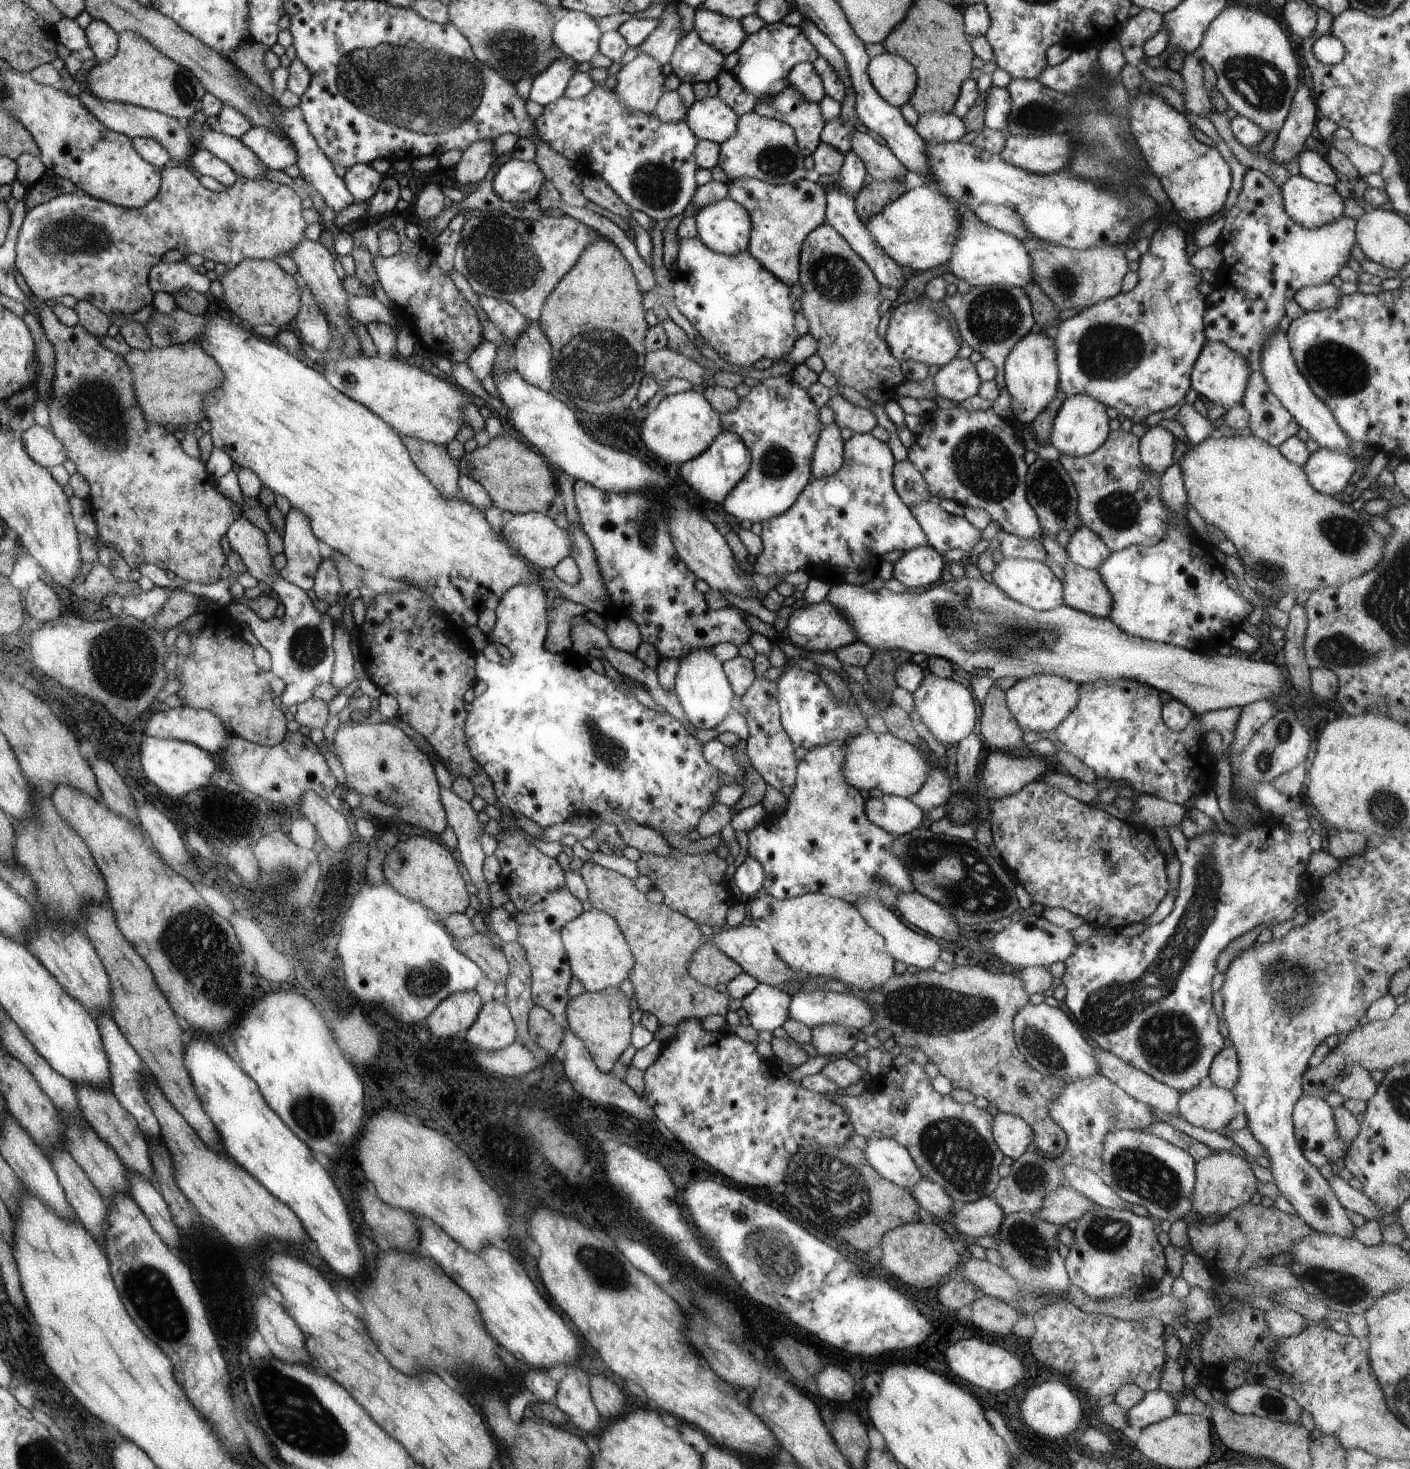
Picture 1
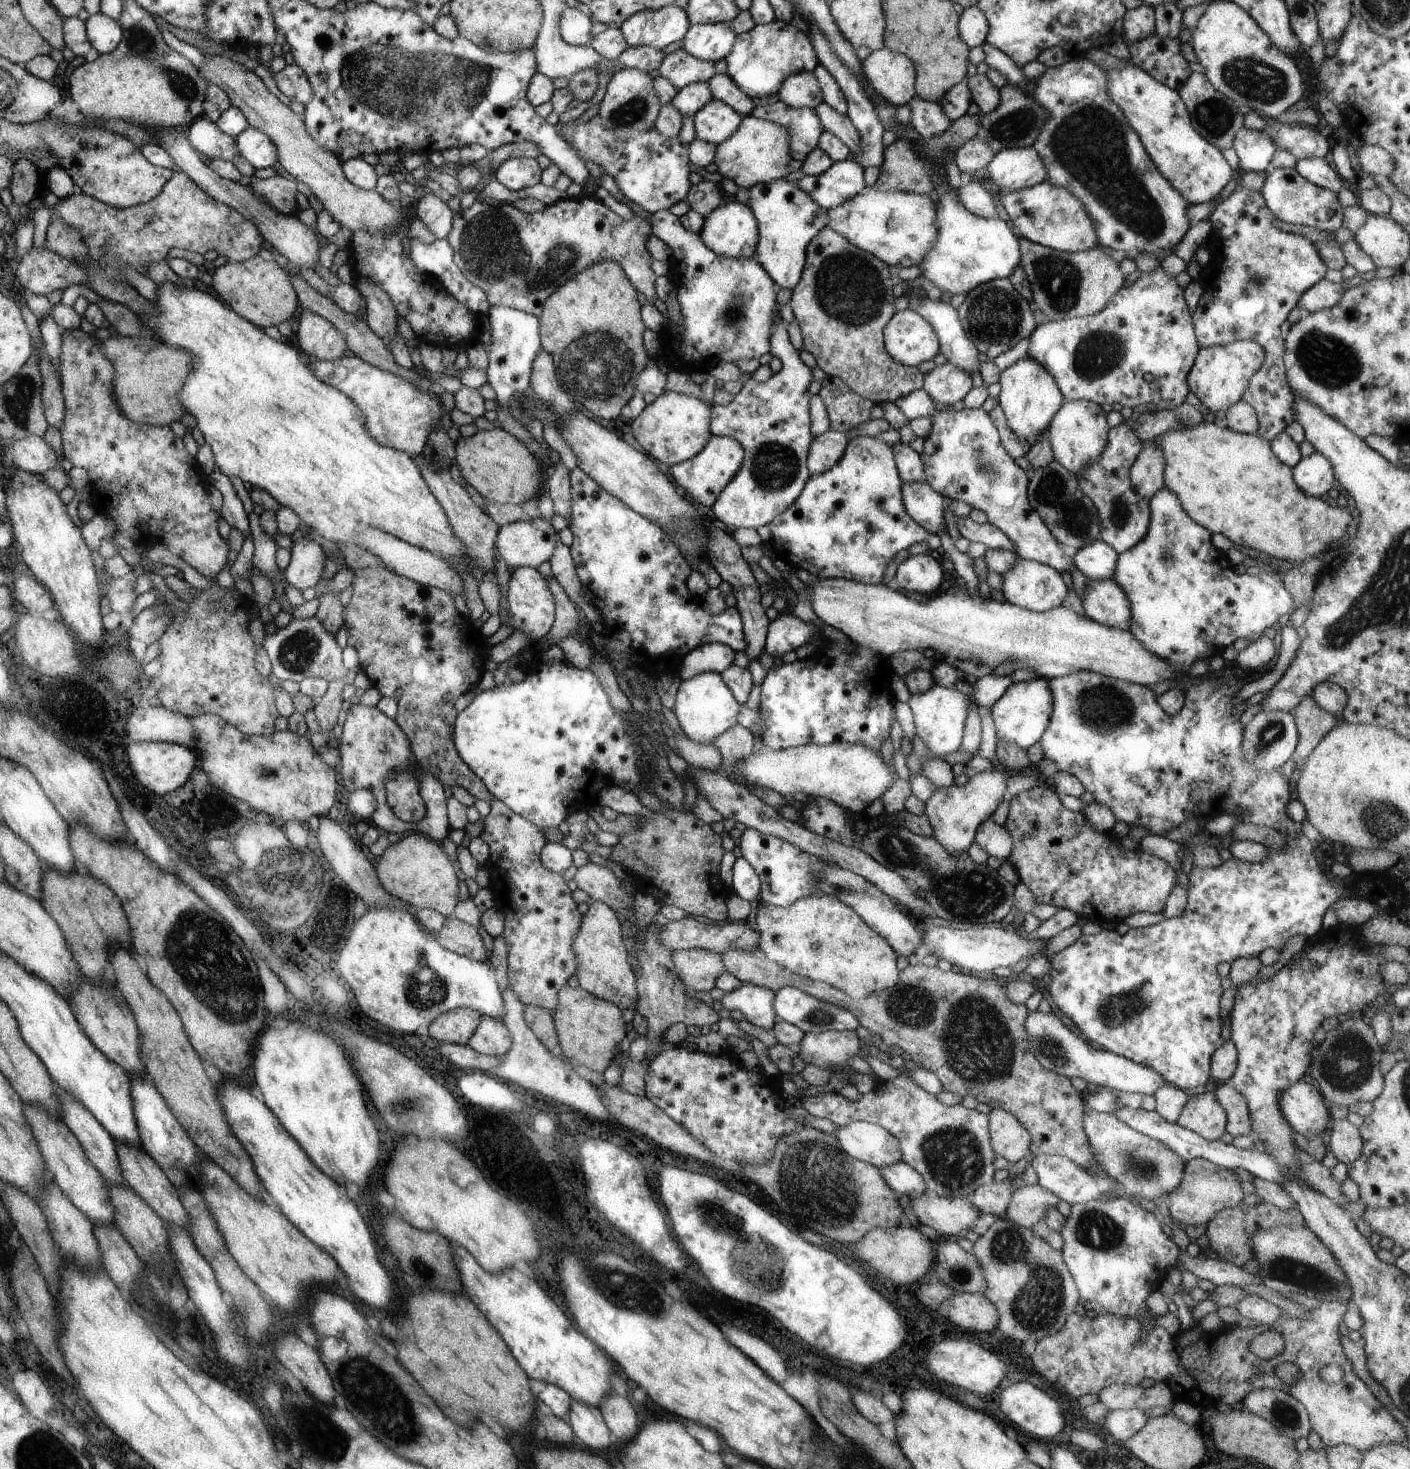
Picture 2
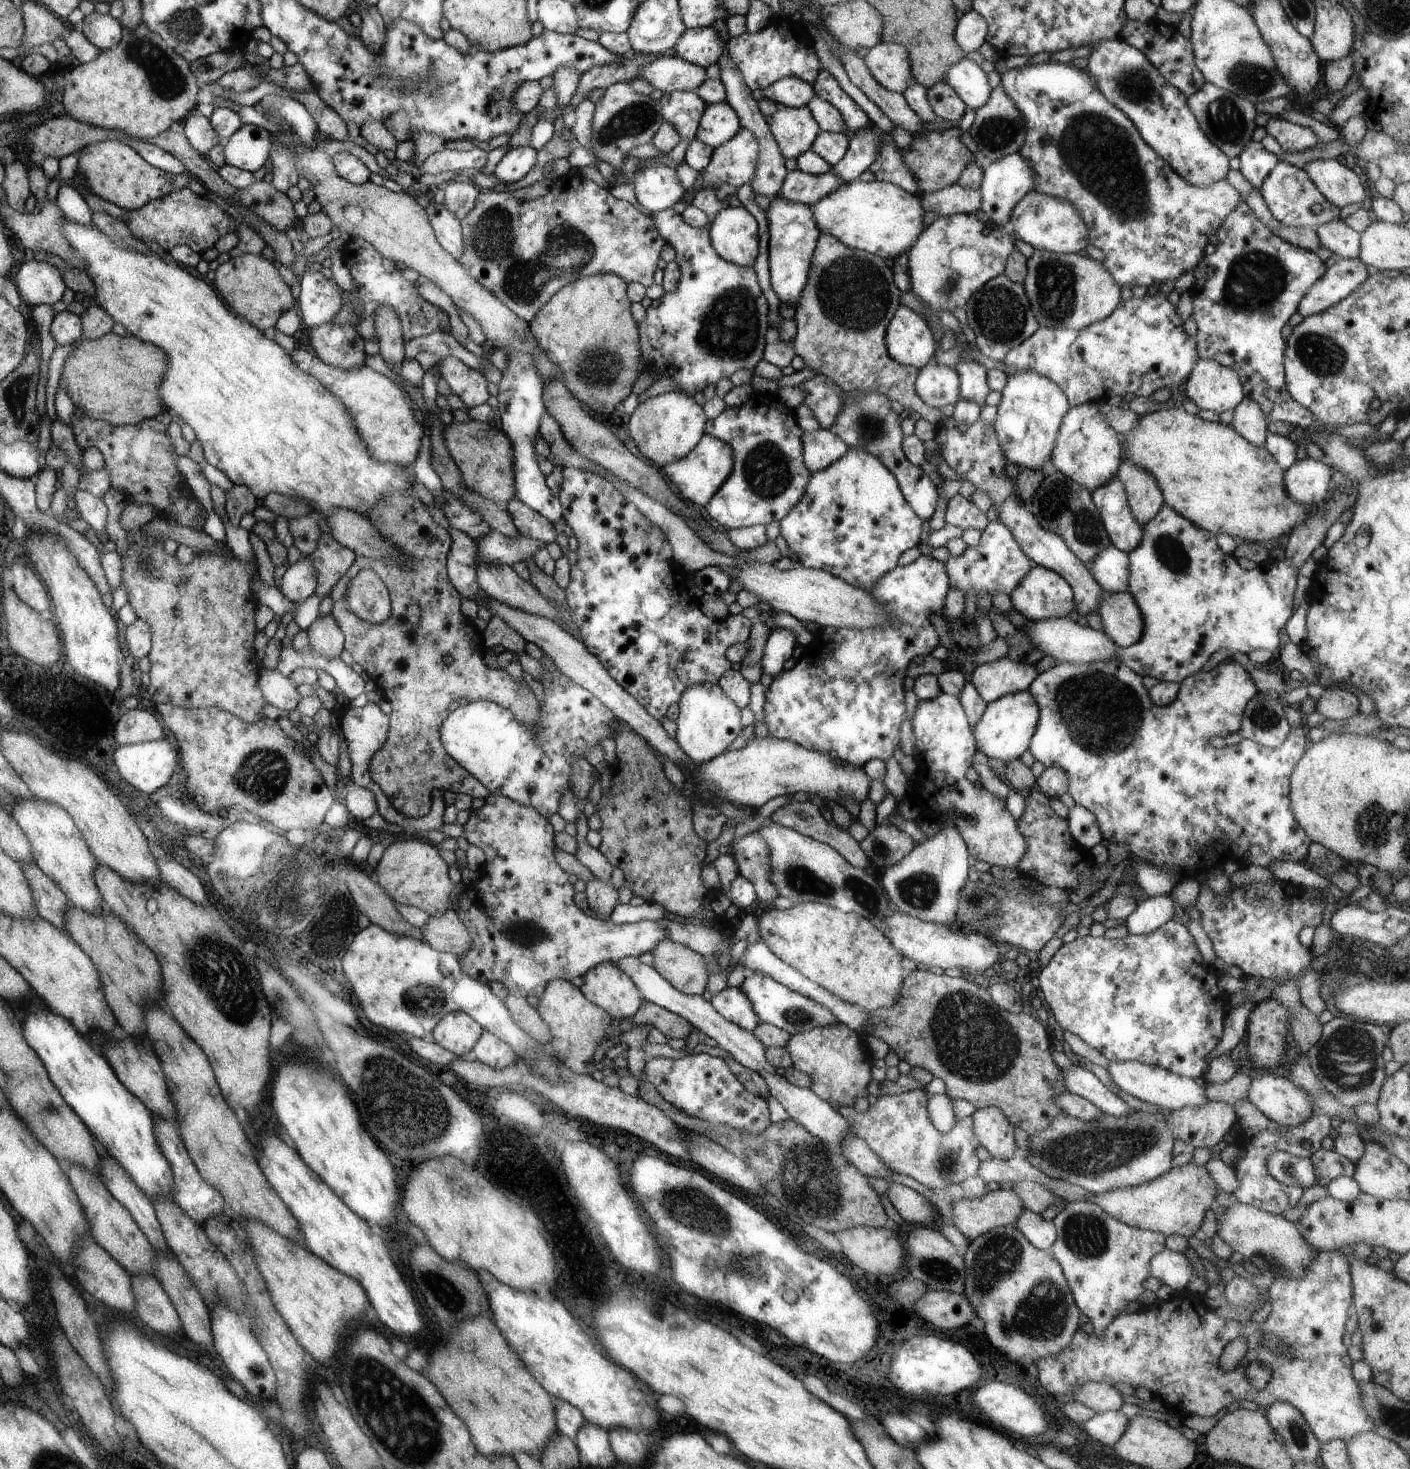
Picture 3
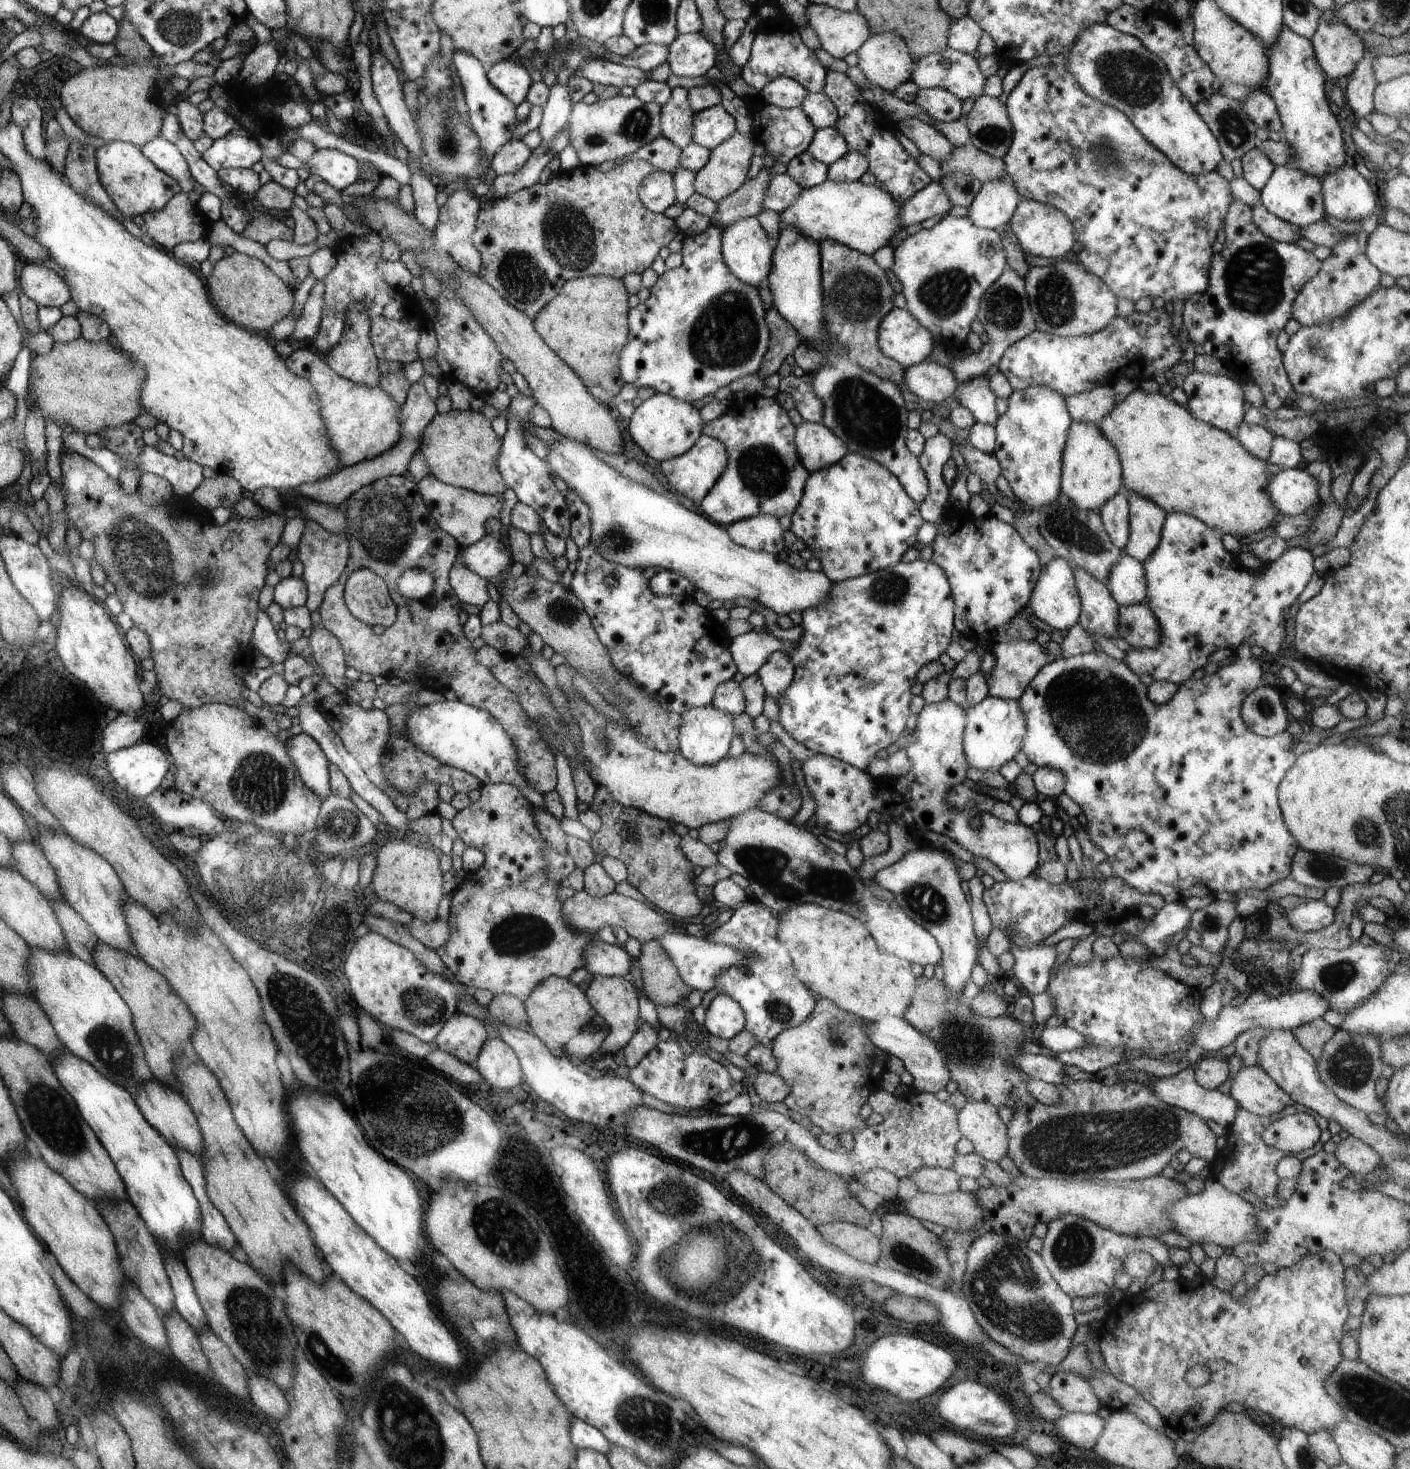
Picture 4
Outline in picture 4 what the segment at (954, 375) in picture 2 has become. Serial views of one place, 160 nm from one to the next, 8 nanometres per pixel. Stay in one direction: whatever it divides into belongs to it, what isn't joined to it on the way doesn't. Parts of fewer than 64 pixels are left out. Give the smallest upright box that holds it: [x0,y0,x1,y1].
[904,360,960,406]

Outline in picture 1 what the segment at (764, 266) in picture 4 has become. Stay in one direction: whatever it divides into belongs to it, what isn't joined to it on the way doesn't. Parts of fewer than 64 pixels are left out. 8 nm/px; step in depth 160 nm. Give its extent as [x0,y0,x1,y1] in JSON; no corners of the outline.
[694,196,752,255]

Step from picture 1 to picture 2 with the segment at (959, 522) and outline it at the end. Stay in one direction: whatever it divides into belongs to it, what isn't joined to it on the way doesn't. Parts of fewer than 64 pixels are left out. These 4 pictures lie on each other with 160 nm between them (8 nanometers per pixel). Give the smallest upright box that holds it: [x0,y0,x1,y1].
[903,482,946,535]

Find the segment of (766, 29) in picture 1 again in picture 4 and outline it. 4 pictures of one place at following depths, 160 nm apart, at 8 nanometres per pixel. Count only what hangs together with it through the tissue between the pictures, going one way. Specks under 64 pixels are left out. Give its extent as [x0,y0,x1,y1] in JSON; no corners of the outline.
[740,14,826,94]

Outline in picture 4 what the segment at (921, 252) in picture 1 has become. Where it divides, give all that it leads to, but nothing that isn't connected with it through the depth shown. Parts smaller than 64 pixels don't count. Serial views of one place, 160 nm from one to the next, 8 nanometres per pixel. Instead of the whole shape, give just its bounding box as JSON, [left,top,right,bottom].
[780,182,900,256]

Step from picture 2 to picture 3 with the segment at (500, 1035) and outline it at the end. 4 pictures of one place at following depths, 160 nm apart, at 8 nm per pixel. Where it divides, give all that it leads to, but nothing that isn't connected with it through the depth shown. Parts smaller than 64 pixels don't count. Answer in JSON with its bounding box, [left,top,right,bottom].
[468,1031,518,1069]

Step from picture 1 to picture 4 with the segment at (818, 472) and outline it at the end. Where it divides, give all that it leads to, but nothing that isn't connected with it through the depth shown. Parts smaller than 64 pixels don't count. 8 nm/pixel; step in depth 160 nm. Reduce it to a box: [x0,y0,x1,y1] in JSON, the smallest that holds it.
[795,421,849,474]

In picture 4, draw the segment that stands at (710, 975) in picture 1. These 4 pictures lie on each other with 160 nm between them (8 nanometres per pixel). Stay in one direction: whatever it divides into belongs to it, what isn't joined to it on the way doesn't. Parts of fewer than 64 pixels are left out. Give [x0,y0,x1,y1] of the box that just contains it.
[637,942,693,1006]

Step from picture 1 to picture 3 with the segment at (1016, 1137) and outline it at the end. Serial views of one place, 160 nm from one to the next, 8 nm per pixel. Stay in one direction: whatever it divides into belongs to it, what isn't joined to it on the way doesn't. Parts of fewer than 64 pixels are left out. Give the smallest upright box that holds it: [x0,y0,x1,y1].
[973,1107,1018,1160]

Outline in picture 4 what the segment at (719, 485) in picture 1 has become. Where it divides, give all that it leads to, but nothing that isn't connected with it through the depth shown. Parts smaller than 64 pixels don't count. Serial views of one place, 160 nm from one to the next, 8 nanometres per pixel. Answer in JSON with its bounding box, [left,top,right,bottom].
[662,435,728,504]

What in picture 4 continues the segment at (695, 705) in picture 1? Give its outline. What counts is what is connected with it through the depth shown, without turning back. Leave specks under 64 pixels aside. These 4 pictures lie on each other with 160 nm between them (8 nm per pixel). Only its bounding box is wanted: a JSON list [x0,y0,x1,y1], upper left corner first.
[679,706,735,766]

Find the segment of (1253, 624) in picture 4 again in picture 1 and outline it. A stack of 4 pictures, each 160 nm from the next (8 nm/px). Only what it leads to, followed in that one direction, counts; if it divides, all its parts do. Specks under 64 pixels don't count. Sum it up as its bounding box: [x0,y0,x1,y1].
[1097,463,1255,655]

